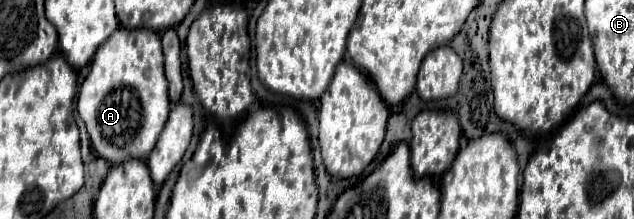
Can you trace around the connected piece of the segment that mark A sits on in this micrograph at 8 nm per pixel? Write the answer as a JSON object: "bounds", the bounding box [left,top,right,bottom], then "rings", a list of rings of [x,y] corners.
{"bounds":[76,27,170,163],"rings":[[[142,27],[116,29],[110,39],[98,47],[90,63],[90,73],[80,85],[76,109],[100,157],[110,163],[122,163],[132,155],[146,159],[170,113],[160,33]]]}

